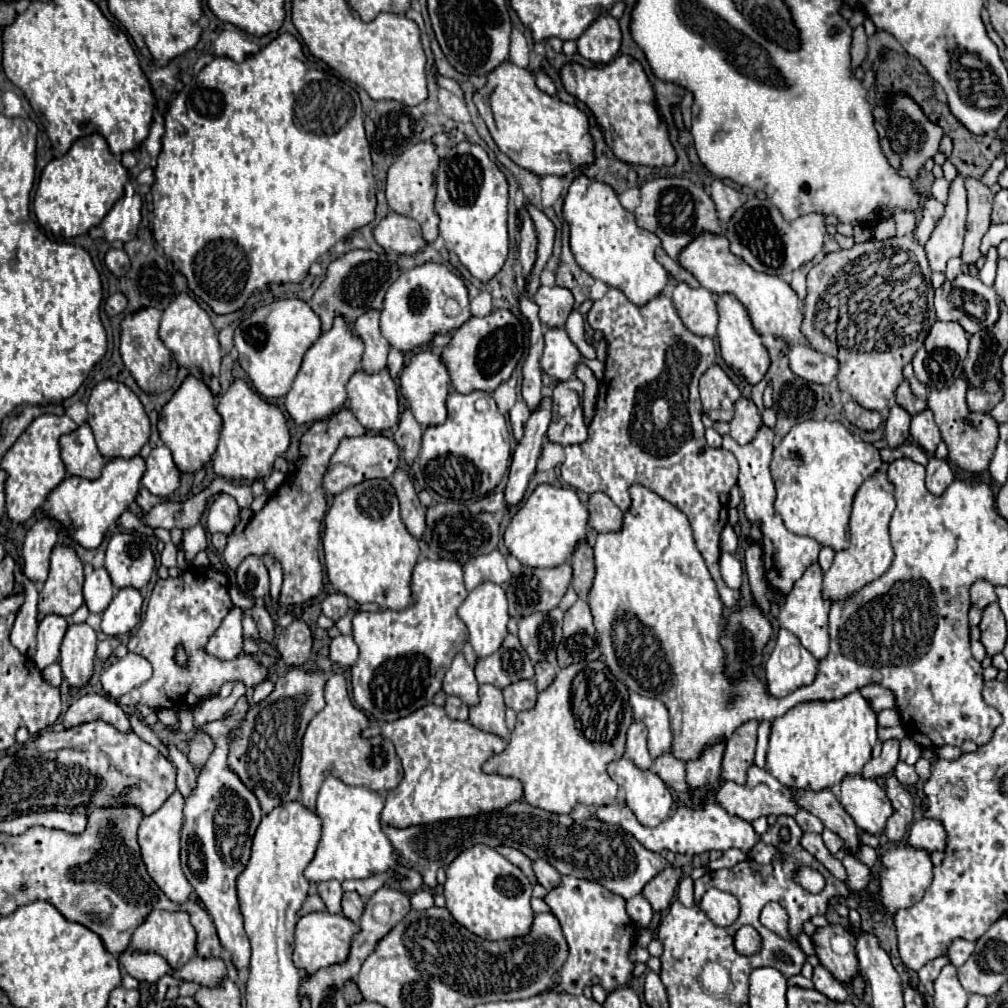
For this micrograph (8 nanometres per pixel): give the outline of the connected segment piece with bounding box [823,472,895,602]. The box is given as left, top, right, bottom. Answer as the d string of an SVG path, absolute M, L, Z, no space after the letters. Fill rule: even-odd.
M877 472L873 478L865 480L859 488L853 512L851 512L851 524L849 524L849 548L843 552L837 552L833 558L831 568L825 572L823 578L823 598L829 602L839 602L855 594L865 584L877 580L883 576L891 562L893 562L893 548L889 540L889 518L895 510L895 498L893 498L893 484L889 482L887 474Z

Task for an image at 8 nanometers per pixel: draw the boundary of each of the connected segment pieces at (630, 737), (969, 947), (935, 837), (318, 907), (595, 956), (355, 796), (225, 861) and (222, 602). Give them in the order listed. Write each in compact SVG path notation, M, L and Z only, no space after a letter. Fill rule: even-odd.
M633 722L629 732L627 732L627 750L625 756L631 758L635 762L637 768L641 770L649 770L653 764L653 758L647 750L647 734L645 734L645 726L641 726L641 722Z
M957 940L957 942L951 942L947 946L947 956L951 960L951 964L955 966L961 966L973 952L973 946L975 942L967 942L967 940Z
M921 818L919 822L913 822L909 828L909 838L907 844L925 848L929 852L943 852L947 846L947 832L939 820L933 818Z
M311 892L309 896L307 896L307 900L303 902L303 908L299 910L299 916L305 916L305 914L311 914L311 912L321 912L321 910L325 910L325 904L323 904L323 900L315 894L315 892Z
M563 876L563 884L551 890L545 898L551 906L553 916L559 920L563 936L569 946L569 956L563 966L553 974L553 986L547 990L555 994L583 994L583 988L593 976L601 978L601 986L611 992L631 982L633 962L629 960L631 938L635 936L635 926L625 912L625 900L617 898L603 886L579 880L573 876Z
M327 776L319 796L315 812L321 818L321 840L313 862L305 868L305 878L313 884L325 880L349 880L349 878L369 878L381 872L395 872L399 862L395 860L395 848L381 830L379 814L383 810L383 800L377 792L369 788L355 788L343 784L335 776Z
M243 696L225 720L209 722L203 726L203 732L215 740L215 750L207 766L199 770L197 790L185 802L185 826L181 834L183 872L199 900L205 904L205 910L211 914L217 926L219 940L223 948L233 954L233 964L237 966L237 970L247 970L251 958L251 946L243 930L243 914L239 910L237 900L237 878L249 862L251 840L263 818L255 794L247 790L243 782L237 778L237 774L233 774L225 764L229 750L227 734L229 730L233 730L233 726L237 726L241 718L245 718L247 710L249 704L247 698Z
M191 566L177 578L157 580L149 598L145 620L141 622L139 630L131 636L127 645L129 652L145 656L151 662L153 676L139 688L133 688L129 694L121 696L119 704L147 704L153 710L179 710L181 706L197 706L203 700L217 696L225 682L243 682L247 688L251 688L267 678L267 670L247 654L241 654L229 662L221 662L219 658L205 656L201 650L207 638L219 628L223 618L235 608L235 604L229 598L229 586L231 582L227 572L217 570L213 566ZM179 644L183 644L185 650L191 652L189 666L185 670L181 670L173 658L175 646Z

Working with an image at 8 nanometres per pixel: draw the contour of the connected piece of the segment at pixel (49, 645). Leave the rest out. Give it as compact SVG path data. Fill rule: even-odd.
M49 614L41 620L37 632L37 652L33 656L33 662L39 670L59 660L59 646L67 632L67 626L69 622L63 616L55 616L55 614Z

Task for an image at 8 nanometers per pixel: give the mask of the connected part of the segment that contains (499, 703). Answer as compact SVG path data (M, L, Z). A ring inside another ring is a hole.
M483 684L479 688L479 698L481 702L469 710L469 722L479 730L497 734L507 740L509 728L505 724L505 704L503 704L501 690Z

